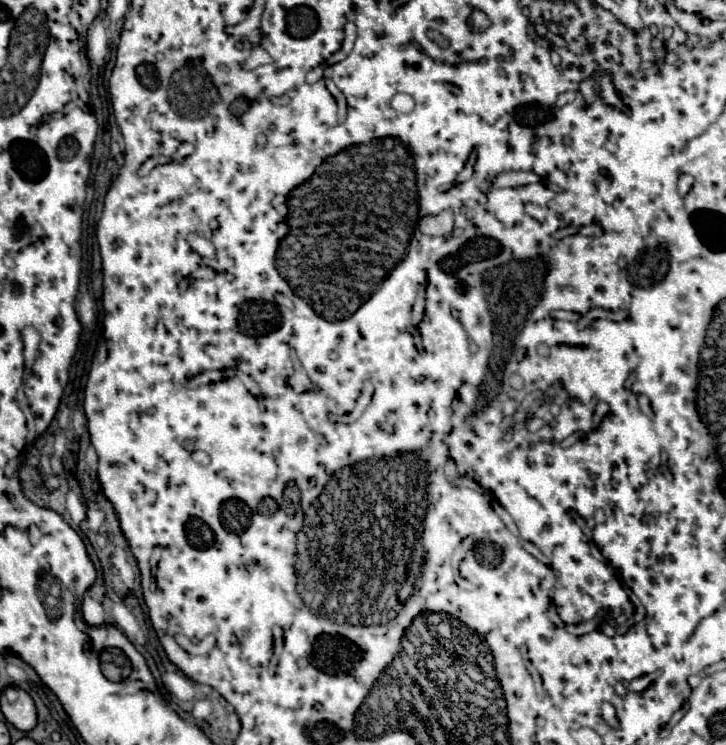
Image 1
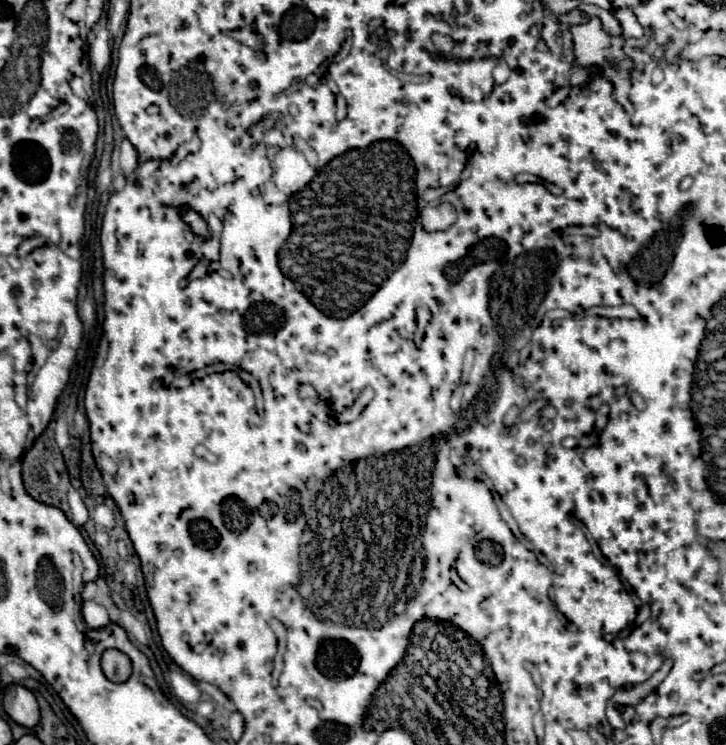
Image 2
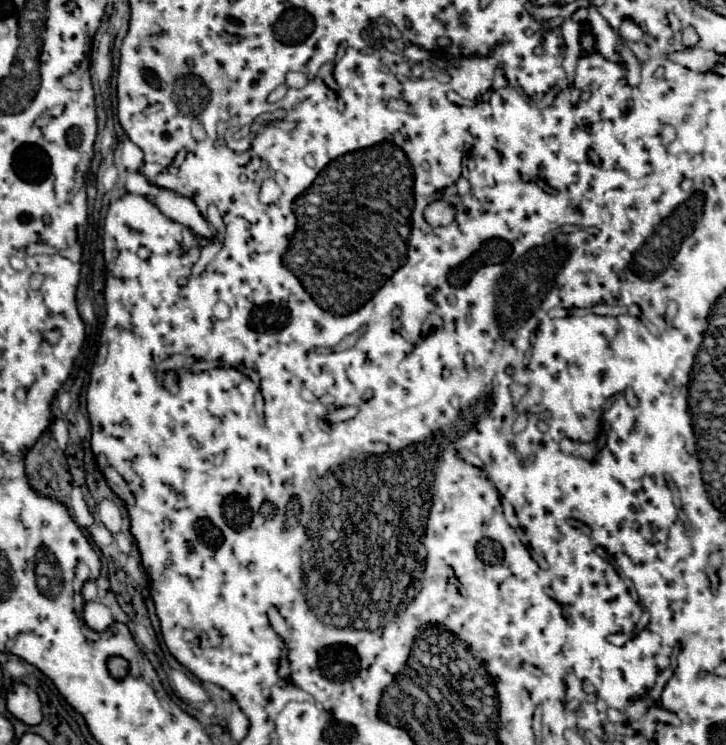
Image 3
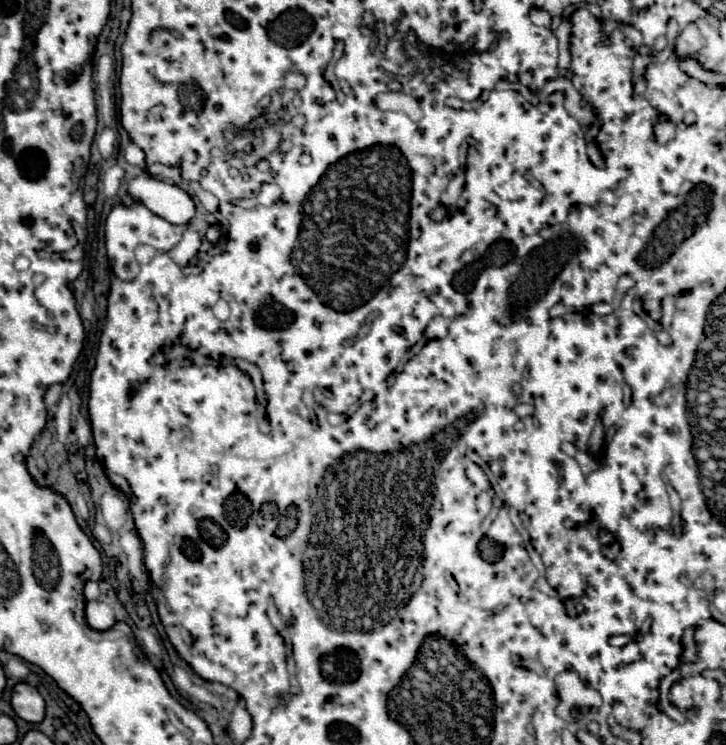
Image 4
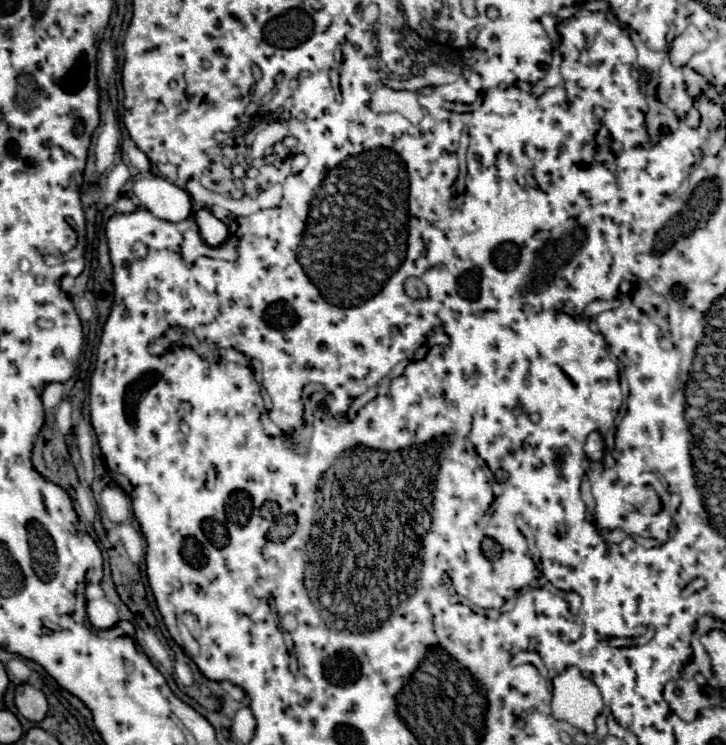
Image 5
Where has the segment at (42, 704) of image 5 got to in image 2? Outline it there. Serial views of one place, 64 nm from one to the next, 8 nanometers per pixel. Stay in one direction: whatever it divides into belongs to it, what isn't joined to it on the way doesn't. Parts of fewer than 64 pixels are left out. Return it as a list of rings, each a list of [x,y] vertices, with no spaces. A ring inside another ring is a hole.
[[[20,684],[14,686],[14,692],[16,692],[14,696],[12,694],[4,696],[6,714],[20,726],[26,726],[26,728],[36,726],[40,722],[40,708],[34,694]]]

